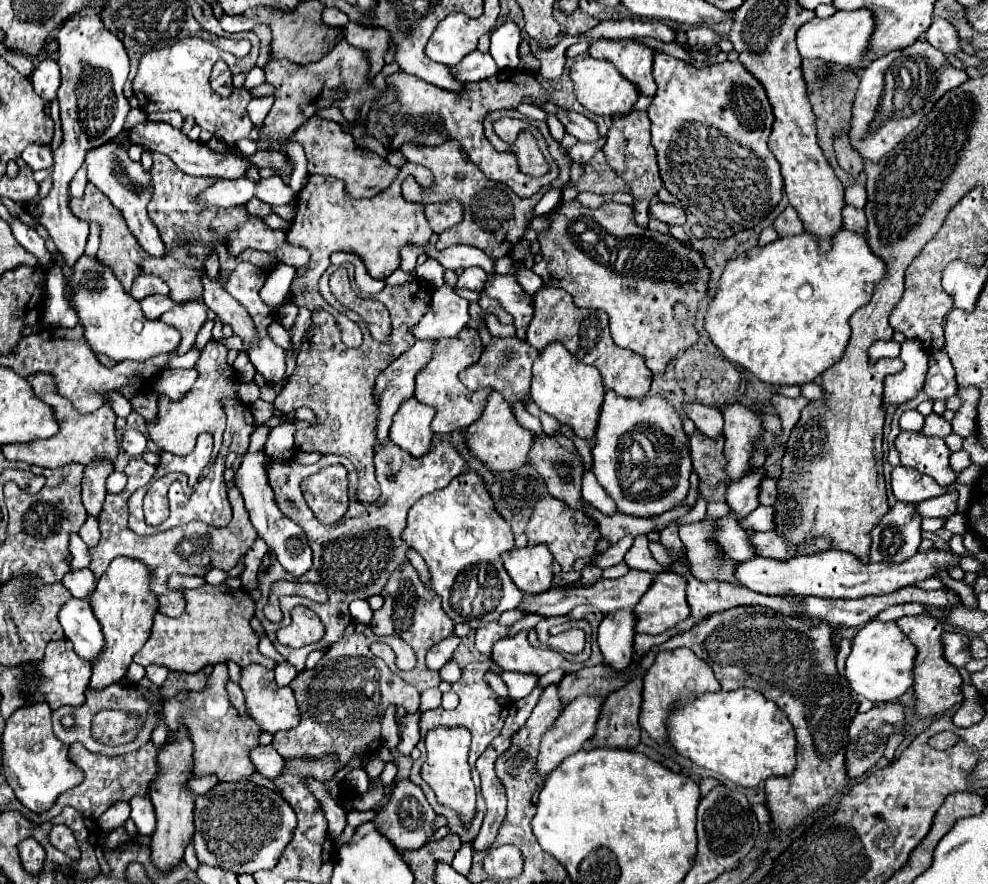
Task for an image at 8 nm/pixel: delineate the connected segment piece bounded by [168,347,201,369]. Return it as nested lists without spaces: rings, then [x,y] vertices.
[[[195,347],[190,349],[186,354],[181,356],[174,356],[168,362],[169,369],[183,368],[189,369],[193,368],[196,362],[198,361],[201,352],[198,351]]]

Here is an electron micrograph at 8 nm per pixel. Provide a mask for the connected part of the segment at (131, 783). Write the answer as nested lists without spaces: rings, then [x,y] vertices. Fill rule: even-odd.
[[[148,741],[138,751],[118,755],[118,757],[96,755],[96,753],[90,753],[86,747],[80,747],[80,743],[72,743],[70,745],[70,759],[84,771],[86,779],[78,787],[62,793],[50,811],[46,811],[42,815],[34,815],[28,809],[20,809],[20,813],[34,823],[44,823],[48,819],[54,819],[62,811],[62,807],[70,805],[70,807],[76,807],[78,811],[82,811],[84,815],[88,815],[88,819],[98,819],[112,803],[130,801],[136,795],[144,797],[148,793],[148,785],[150,785],[152,777],[156,775],[156,753],[158,753],[158,749],[152,741]]]

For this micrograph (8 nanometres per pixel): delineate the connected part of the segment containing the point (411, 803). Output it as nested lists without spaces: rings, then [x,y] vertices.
[[[396,781],[394,791],[390,795],[390,801],[378,811],[378,815],[374,819],[378,831],[382,835],[386,835],[394,843],[394,847],[398,847],[400,851],[404,851],[404,849],[420,849],[426,843],[430,843],[434,833],[436,833],[434,821],[436,821],[434,809],[426,801],[422,789],[418,785],[414,785],[412,781]]]

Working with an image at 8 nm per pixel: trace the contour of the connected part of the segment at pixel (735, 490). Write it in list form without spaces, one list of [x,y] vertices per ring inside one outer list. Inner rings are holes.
[[[762,465],[762,467],[752,469],[738,483],[732,483],[728,487],[726,503],[732,507],[736,517],[744,517],[760,505],[758,503],[758,495],[760,495],[758,491],[760,491],[760,483],[762,483],[764,477],[766,477],[766,469]]]

